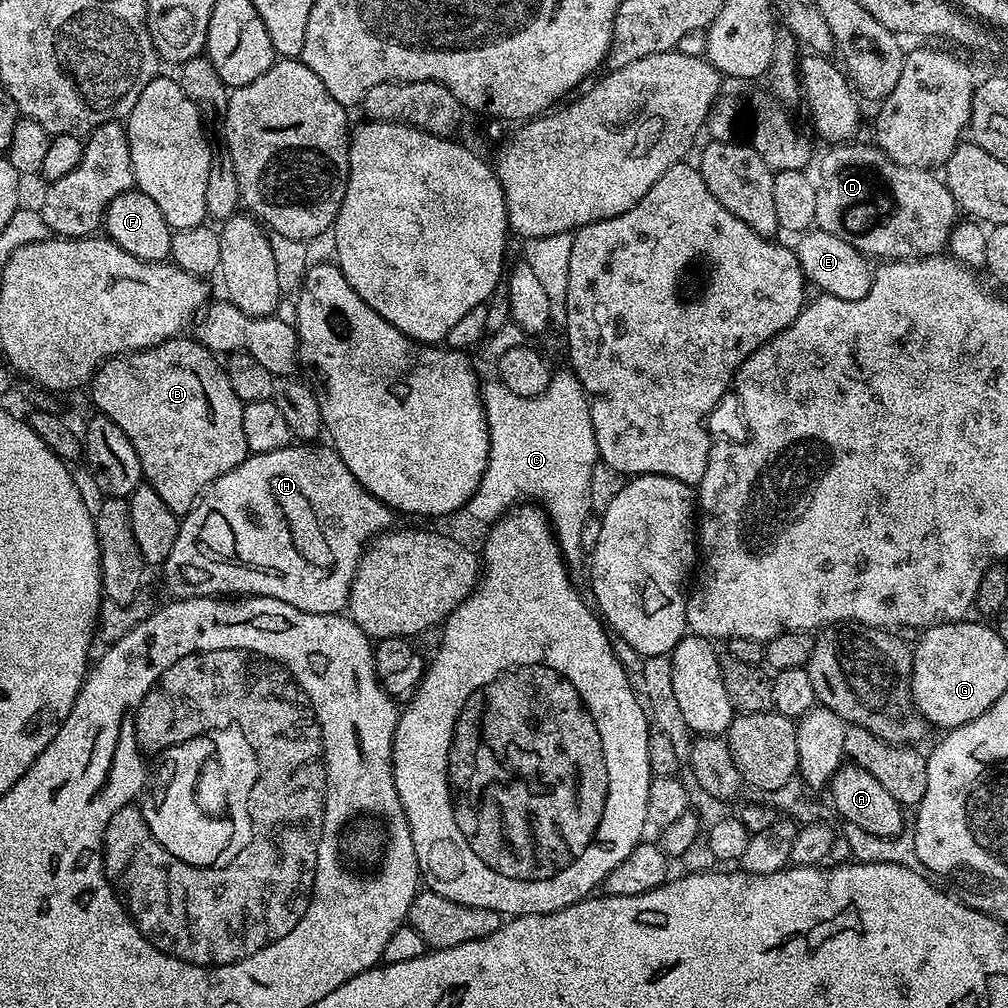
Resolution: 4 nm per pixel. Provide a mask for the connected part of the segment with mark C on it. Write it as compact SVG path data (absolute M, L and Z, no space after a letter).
M571 370L559 372L553 371L552 381L546 386L546 390L541 396L516 396L507 386L499 382L493 384L485 383L482 388L482 399L484 402L484 417L488 423L488 468L484 472L482 482L478 486L478 490L468 499L466 512L469 512L478 523L483 526L491 526L505 516L509 510L523 505L525 502L538 502L539 507L548 513L548 522L552 525L552 531L556 534L556 540L560 544L560 550L564 554L564 559L569 565L575 566L580 559L585 559L585 549L580 547L582 542L582 530L588 525L592 512L592 475L596 472L596 464L598 468L598 446L594 438L594 422L592 421L592 406L588 398L588 393L584 387L580 385L580 379L576 373Z

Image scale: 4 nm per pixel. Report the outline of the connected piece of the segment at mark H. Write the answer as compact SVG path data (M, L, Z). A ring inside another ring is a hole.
M287 446L270 450L268 453L249 454L234 470L222 474L200 497L195 508L180 520L178 538L174 538L174 550L170 550L170 558L166 558L162 565L164 571L164 588L169 592L169 597L177 600L189 600L199 596L213 598L247 598L250 596L265 596L274 598L278 602L286 602L306 614L330 614L331 616L343 613L348 606L348 595L360 555L375 536L389 531L393 527L394 513L374 494L370 494L360 485L358 478L350 474L346 462L336 452L335 448L325 446Z

